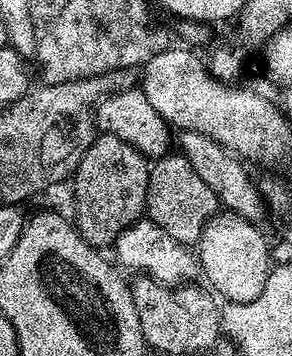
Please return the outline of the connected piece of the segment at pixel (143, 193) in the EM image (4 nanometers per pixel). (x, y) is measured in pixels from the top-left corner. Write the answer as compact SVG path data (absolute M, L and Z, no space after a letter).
M98 134L91 146L85 150L79 161L73 183L73 211L77 214L75 226L82 237L94 247L104 248L104 243L112 244L123 229L127 229L146 214L145 202L147 201L147 185L149 184L150 160L139 153L127 141L121 141L114 135Z

